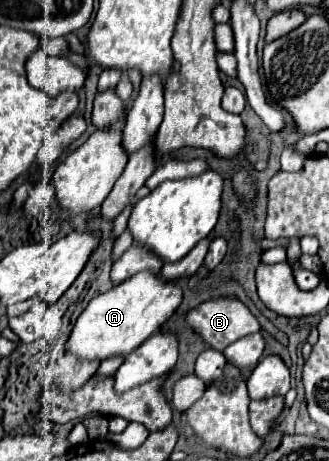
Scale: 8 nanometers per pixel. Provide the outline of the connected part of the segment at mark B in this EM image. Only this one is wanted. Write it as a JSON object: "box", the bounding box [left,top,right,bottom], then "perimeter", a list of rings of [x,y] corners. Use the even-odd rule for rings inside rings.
{"box":[187,300,261,350],"perimeter":[[[213,300],[191,310],[187,324],[215,350],[225,350],[231,342],[261,330],[257,318],[239,300]]]}

